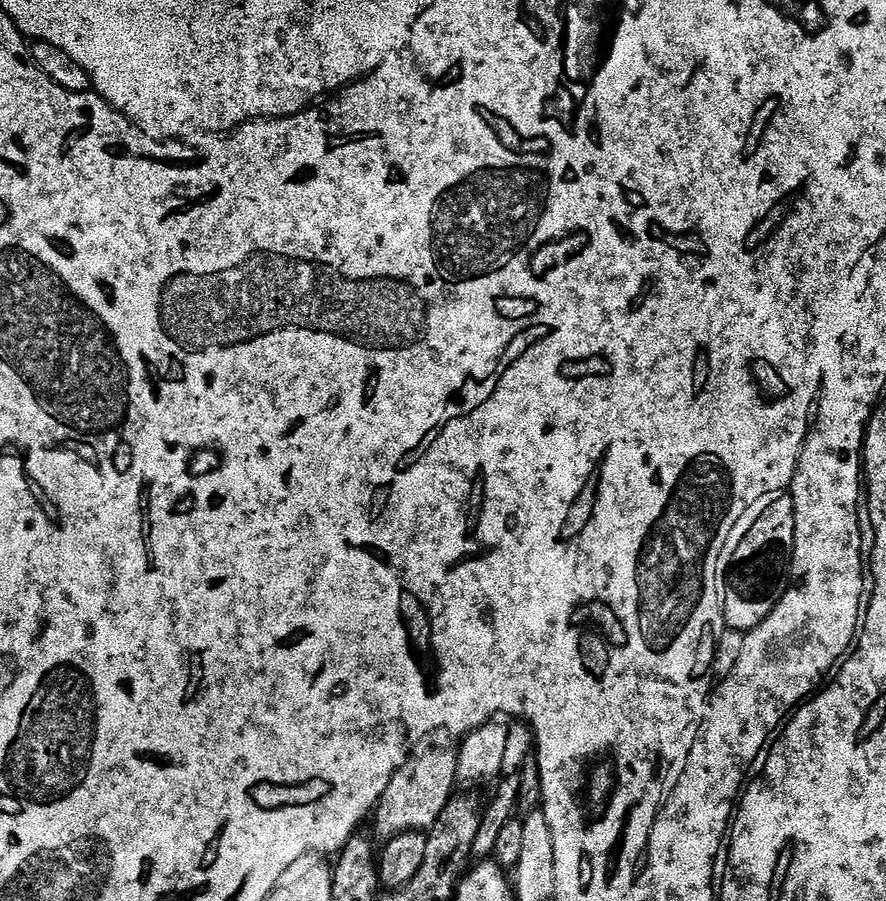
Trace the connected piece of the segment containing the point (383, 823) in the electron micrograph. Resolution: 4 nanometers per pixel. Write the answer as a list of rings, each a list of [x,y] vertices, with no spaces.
[[[440,748],[437,752],[424,752],[421,756],[413,755],[402,767],[390,778],[390,786],[382,794],[380,803],[374,809],[374,821],[376,820],[377,837],[391,838],[400,836],[404,832],[424,832],[434,828],[435,820],[440,818],[442,810],[448,805],[449,800],[453,799],[457,791],[458,781],[456,778],[456,752]]]

